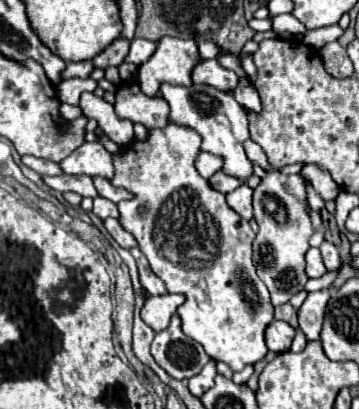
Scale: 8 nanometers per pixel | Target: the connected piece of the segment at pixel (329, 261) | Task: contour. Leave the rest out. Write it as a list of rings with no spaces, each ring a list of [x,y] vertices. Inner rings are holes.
[[[322,242],[320,246],[320,252],[322,252],[322,258],[324,258],[324,266],[328,272],[336,272],[342,264],[340,260],[340,254],[338,254],[338,248],[332,244],[332,242]]]

